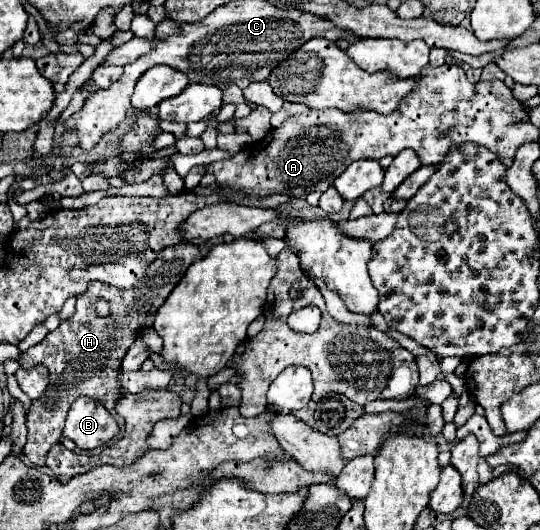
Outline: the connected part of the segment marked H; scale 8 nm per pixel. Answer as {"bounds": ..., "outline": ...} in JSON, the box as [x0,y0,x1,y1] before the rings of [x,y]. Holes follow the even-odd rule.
{"bounds":[20,243,200,467],"outline":[[[178,243],[172,247],[166,247],[160,257],[156,260],[156,283],[144,283],[140,281],[134,285],[134,289],[122,291],[112,285],[92,281],[88,285],[88,291],[76,299],[76,313],[70,321],[62,321],[56,331],[48,333],[46,339],[40,345],[30,347],[26,353],[20,355],[20,365],[46,365],[50,373],[50,385],[46,389],[46,395],[38,401],[32,403],[26,419],[28,419],[28,443],[24,445],[24,455],[26,459],[36,465],[44,467],[46,465],[46,455],[52,449],[52,445],[62,443],[70,451],[78,454],[86,454],[76,447],[75,443],[68,441],[62,435],[64,421],[66,421],[66,411],[72,405],[74,399],[80,395],[88,395],[92,399],[100,399],[110,413],[116,419],[120,432],[109,441],[109,447],[122,439],[125,433],[124,419],[116,414],[114,408],[118,399],[122,397],[118,375],[120,375],[120,363],[126,355],[126,351],[132,347],[140,331],[150,329],[154,323],[154,317],[158,309],[164,305],[172,289],[178,285],[186,269],[200,259],[200,249],[194,243]],[[96,299],[106,299],[110,303],[110,315],[100,317],[94,309]]]}

